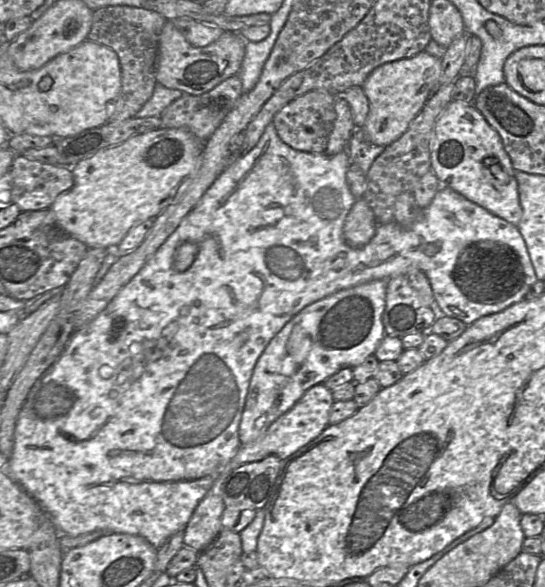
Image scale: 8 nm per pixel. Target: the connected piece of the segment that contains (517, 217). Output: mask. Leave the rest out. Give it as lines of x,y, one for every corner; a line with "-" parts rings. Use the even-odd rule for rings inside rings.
452,100
437,121
434,138
431,146
431,171
435,173
442,186
449,187
468,200
487,209
492,214
499,216
507,222
518,225
522,218
522,207
519,200
518,183
514,178
516,172
511,159
504,149
502,139
498,132
487,122
482,113
474,106
473,102
-
498,164
507,174
508,180
502,183
494,178
492,166

